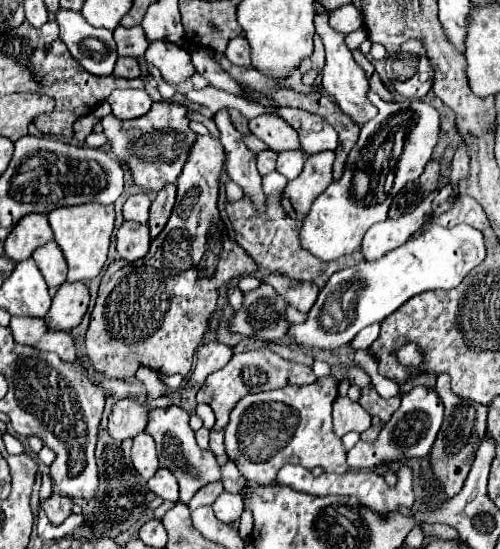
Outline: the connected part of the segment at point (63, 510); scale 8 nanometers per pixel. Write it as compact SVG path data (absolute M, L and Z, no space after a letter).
M53 493L53 496L45 502L41 502L41 508L47 512L47 518L53 524L61 524L71 515L71 508L74 506L73 500L67 496Z

